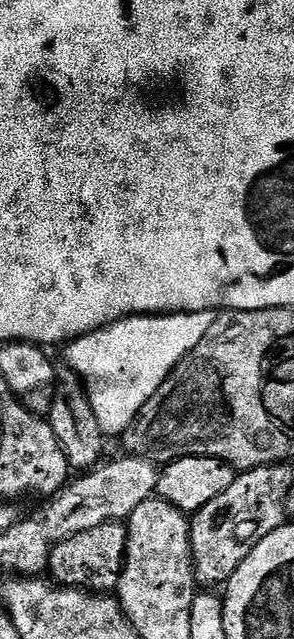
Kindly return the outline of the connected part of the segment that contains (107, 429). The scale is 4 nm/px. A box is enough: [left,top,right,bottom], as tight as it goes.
[65,311,215,436]

